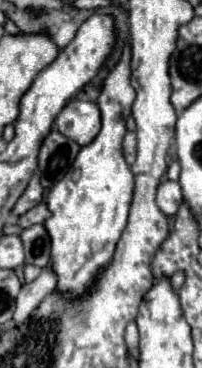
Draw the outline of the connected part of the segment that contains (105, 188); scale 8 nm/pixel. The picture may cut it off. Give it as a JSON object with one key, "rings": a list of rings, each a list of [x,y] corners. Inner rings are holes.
{"rings":[[[126,46],[118,64],[102,82],[98,96],[102,130],[88,146],[80,148],[74,164],[64,178],[52,186],[46,200],[52,216],[44,226],[52,240],[52,268],[58,276],[56,288],[68,296],[78,296],[88,290],[98,270],[110,262],[118,238],[126,228],[134,176],[122,156],[122,138],[126,134],[126,118],[130,116],[134,98],[136,92],[130,84],[130,48]]]}

